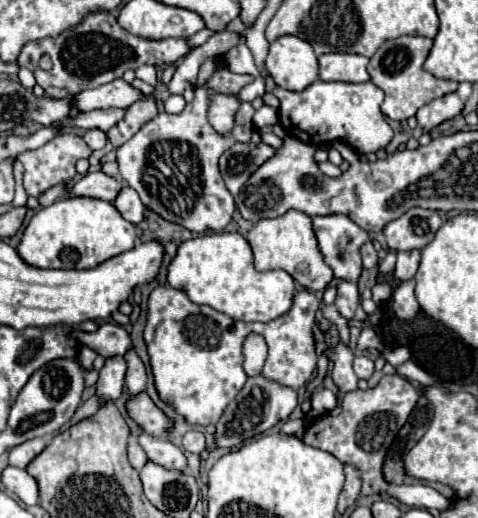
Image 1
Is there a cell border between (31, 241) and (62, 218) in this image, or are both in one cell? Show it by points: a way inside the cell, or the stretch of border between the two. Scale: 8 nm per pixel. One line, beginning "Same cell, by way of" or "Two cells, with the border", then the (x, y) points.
Same cell, by way of (29, 234)

